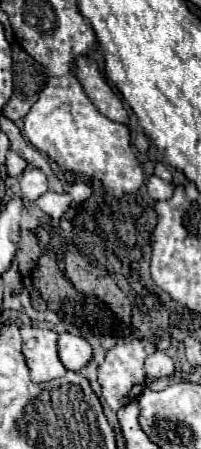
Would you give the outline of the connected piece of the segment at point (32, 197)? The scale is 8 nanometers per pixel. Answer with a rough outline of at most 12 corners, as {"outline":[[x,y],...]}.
{"outline":[[28,166],[20,176],[26,200],[36,202],[48,190],[38,168]]}

